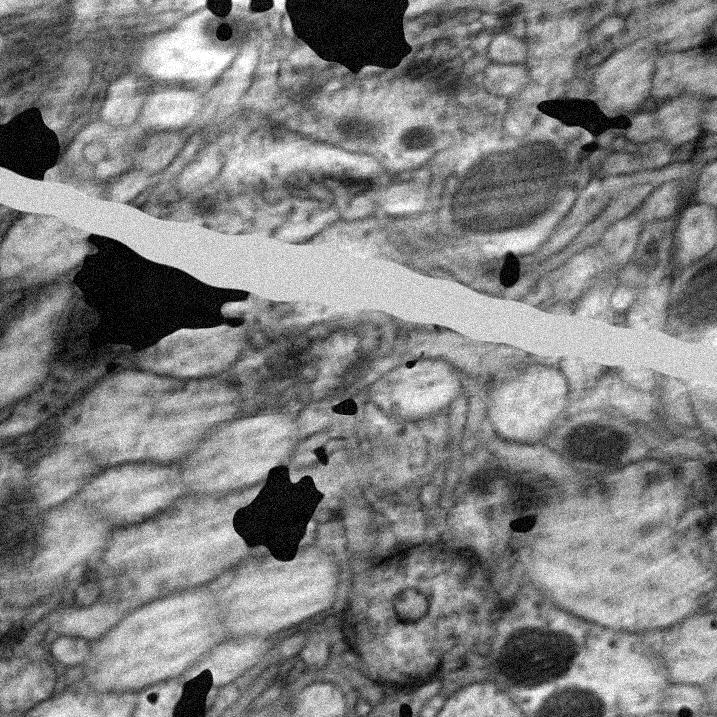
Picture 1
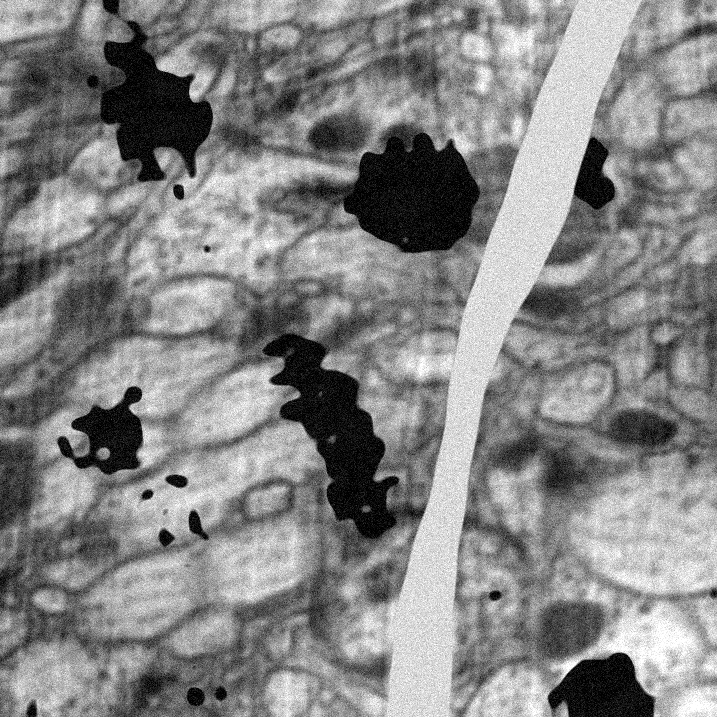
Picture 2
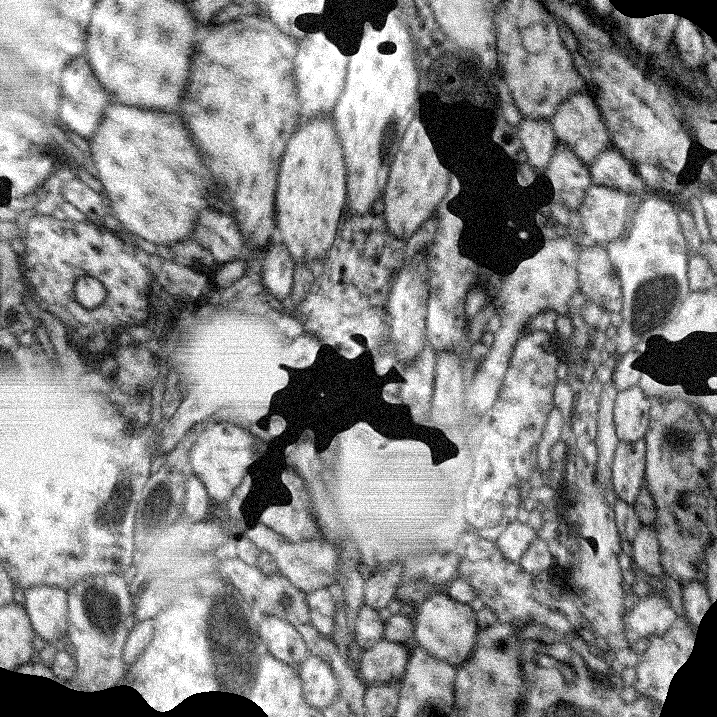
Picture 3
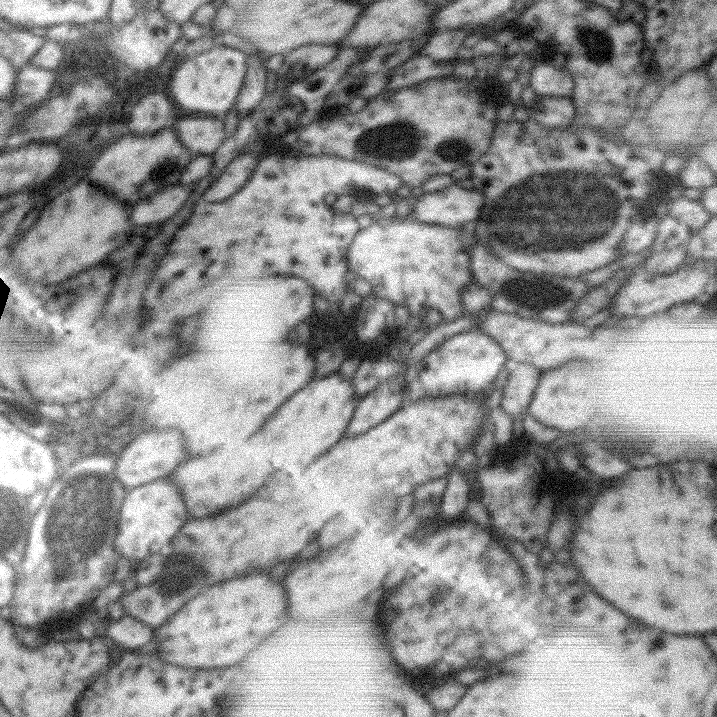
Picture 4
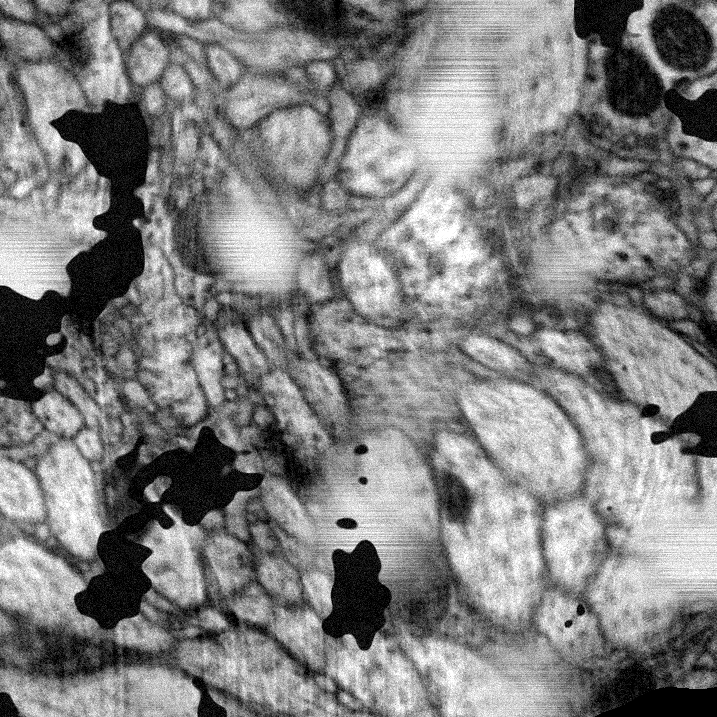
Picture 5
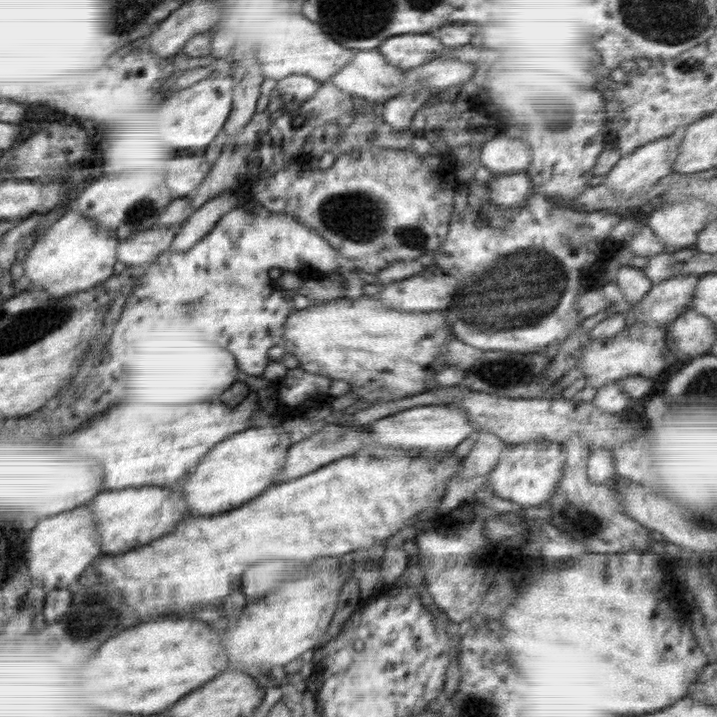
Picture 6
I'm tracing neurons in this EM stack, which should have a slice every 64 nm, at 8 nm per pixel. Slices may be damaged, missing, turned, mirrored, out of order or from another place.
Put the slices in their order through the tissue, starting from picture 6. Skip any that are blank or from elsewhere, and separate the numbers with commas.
6, 4, 2, 1, 3, 5

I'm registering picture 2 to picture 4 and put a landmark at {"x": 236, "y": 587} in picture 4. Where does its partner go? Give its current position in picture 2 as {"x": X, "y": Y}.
{"x": 161, "y": 558}

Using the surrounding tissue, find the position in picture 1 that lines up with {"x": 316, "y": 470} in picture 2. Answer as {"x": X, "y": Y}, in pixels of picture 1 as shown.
{"x": 339, "y": 508}

